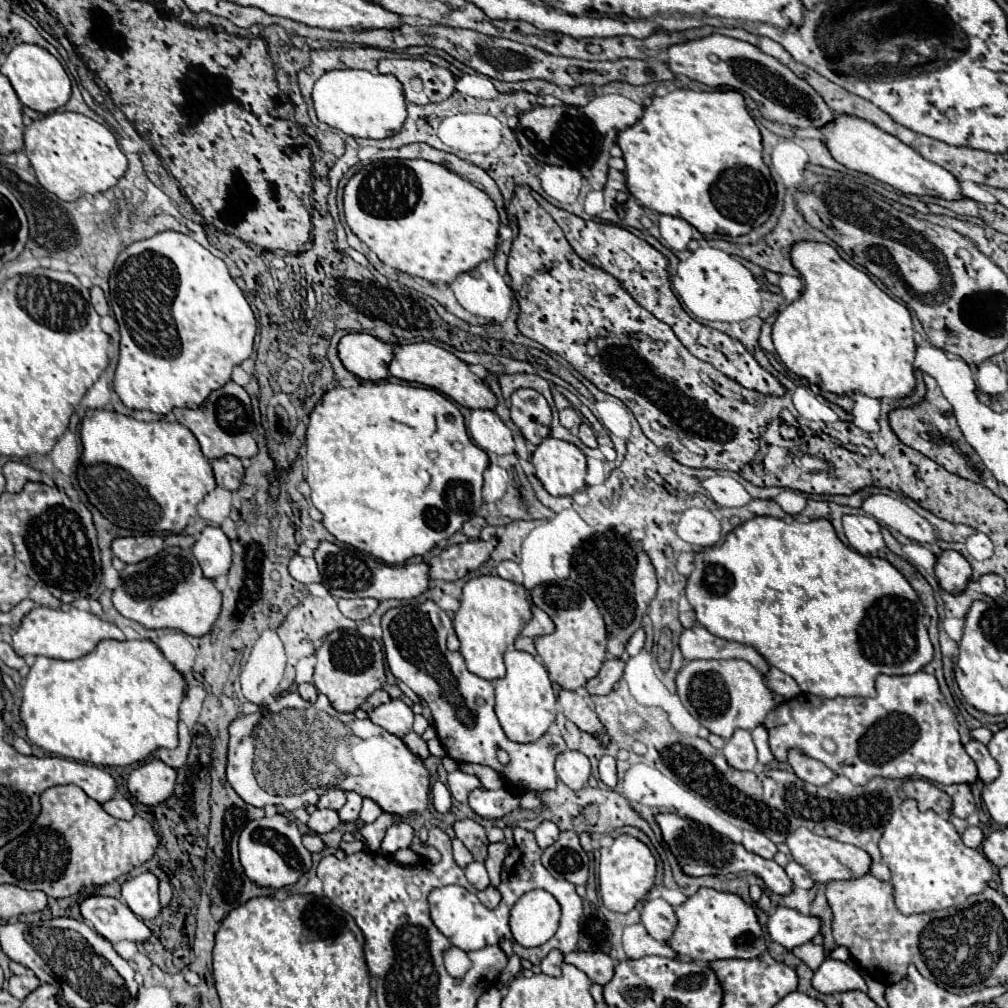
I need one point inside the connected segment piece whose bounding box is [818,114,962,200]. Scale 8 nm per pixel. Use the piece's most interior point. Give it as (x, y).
(858, 144)

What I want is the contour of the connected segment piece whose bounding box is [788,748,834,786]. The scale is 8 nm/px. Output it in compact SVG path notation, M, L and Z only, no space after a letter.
M798 748L788 750L788 764L792 766L796 776L816 786L826 784L834 776L834 772L826 764L820 764L820 760L812 760L810 756L804 756L804 752L800 752Z

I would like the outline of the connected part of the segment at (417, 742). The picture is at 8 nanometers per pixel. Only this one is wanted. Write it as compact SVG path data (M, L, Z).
M408 732L406 734L406 738L402 738L404 742L406 742L406 746L416 754L416 756L420 756L420 758L426 758L430 752L428 752L428 746L426 746L426 742L416 734L416 732Z

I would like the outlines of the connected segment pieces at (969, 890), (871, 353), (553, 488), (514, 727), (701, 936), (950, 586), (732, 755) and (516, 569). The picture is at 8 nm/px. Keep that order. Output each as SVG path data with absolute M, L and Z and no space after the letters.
M904 800L898 810L894 810L890 822L884 828L884 834L880 838L880 852L882 862L892 872L892 884L894 884L894 898L896 906L902 914L916 914L916 912L930 912L930 910L942 910L950 906L962 904L968 896L982 892L990 878L994 876L994 866L974 848L968 848L960 834L956 832L954 824L934 812L920 812L916 800Z
M802 240L800 244L794 244L792 246L792 266L800 272L802 276L802 284L804 284L804 290L800 294L798 300L790 302L776 318L774 326L772 326L772 340L774 340L774 346L776 346L776 352L778 356L782 358L782 362L798 376L806 378L808 382L820 386L822 390L828 390L828 392L834 392L834 394L846 394L846 392L862 392L866 396L872 396L872 398L904 398L908 394L914 392L914 368L912 368L912 362L914 362L914 352L916 352L916 344L914 344L914 324L912 324L912 316L910 312L906 310L904 304L896 302L894 298L890 298L886 292L882 292L872 280L868 274L864 274L862 270L850 266L830 244L824 244L824 242L808 242L808 240Z
M548 436L536 446L530 460L536 468L536 478L552 496L584 490L586 458L574 444Z
M508 650L504 654L506 676L494 680L496 690L496 716L504 734L514 742L536 742L542 734L548 732L550 724L556 720L556 694L552 682L542 662L532 654L522 650Z
M700 888L682 906L676 908L678 926L668 946L682 958L712 962L720 958L744 958L752 960L762 956L766 948L764 928L752 904L746 904L732 892L720 892L714 888Z
M954 550L942 552L936 558L936 566L934 566L934 574L940 582L940 586L950 592L950 594L958 594L964 590L966 582L970 580L972 568L968 564L968 560Z
M736 730L734 736L722 748L722 752L724 752L728 764L736 770L754 770L754 766L758 764L756 746L754 746L748 730Z
M502 560L498 566L496 566L496 574L500 578L506 578L506 580L512 580L512 582L522 582L522 572L520 572L520 566L516 562L510 562L510 560Z

